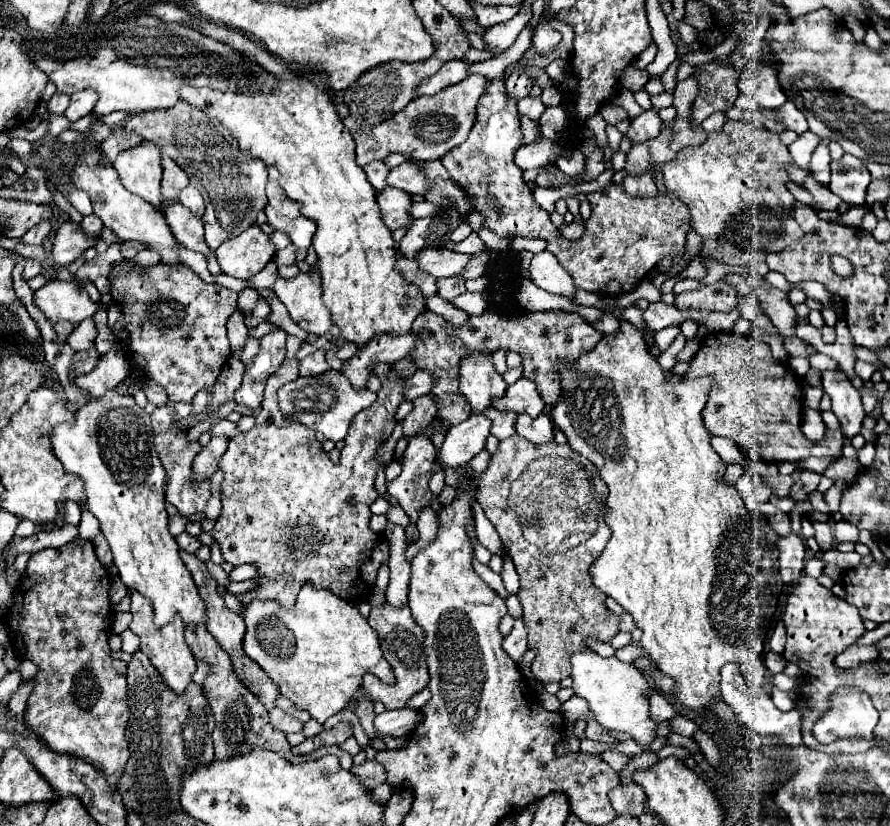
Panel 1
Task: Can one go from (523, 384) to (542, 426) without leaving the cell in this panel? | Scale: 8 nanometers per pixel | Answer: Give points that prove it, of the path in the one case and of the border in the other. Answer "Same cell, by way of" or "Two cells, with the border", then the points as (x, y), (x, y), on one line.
Two cells, with the border (518, 414), (527, 414), (529, 415), (529, 417), (536, 419), (542, 412), (547, 411)

